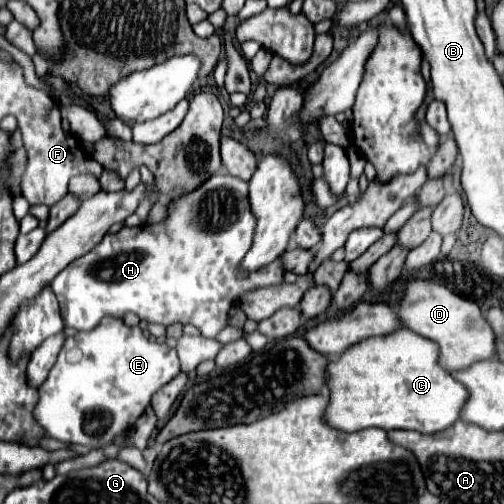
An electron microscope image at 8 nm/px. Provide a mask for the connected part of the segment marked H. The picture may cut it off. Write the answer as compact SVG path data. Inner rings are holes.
M217 173L205 181L197 191L179 197L169 209L167 221L159 225L141 225L141 227L123 227L115 235L105 235L89 253L69 263L53 281L53 293L61 305L61 317L65 327L77 331L95 329L105 317L123 319L127 313L139 315L147 323L159 323L169 327L173 323L191 323L203 337L215 339L227 327L227 313L235 299L255 287L267 287L281 283L283 269L279 259L267 267L251 273L249 277L239 275L237 263L251 247L251 237L255 229L255 219L249 209L247 183L229 177L227 173Z

